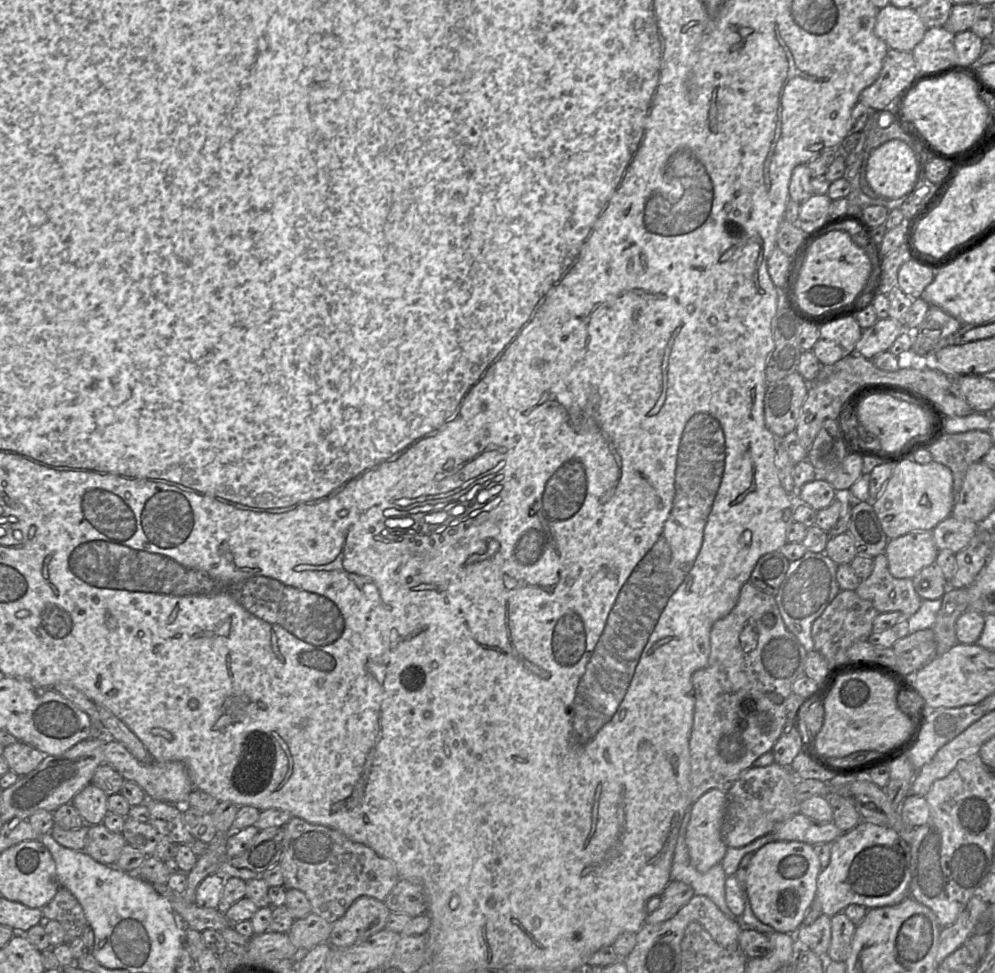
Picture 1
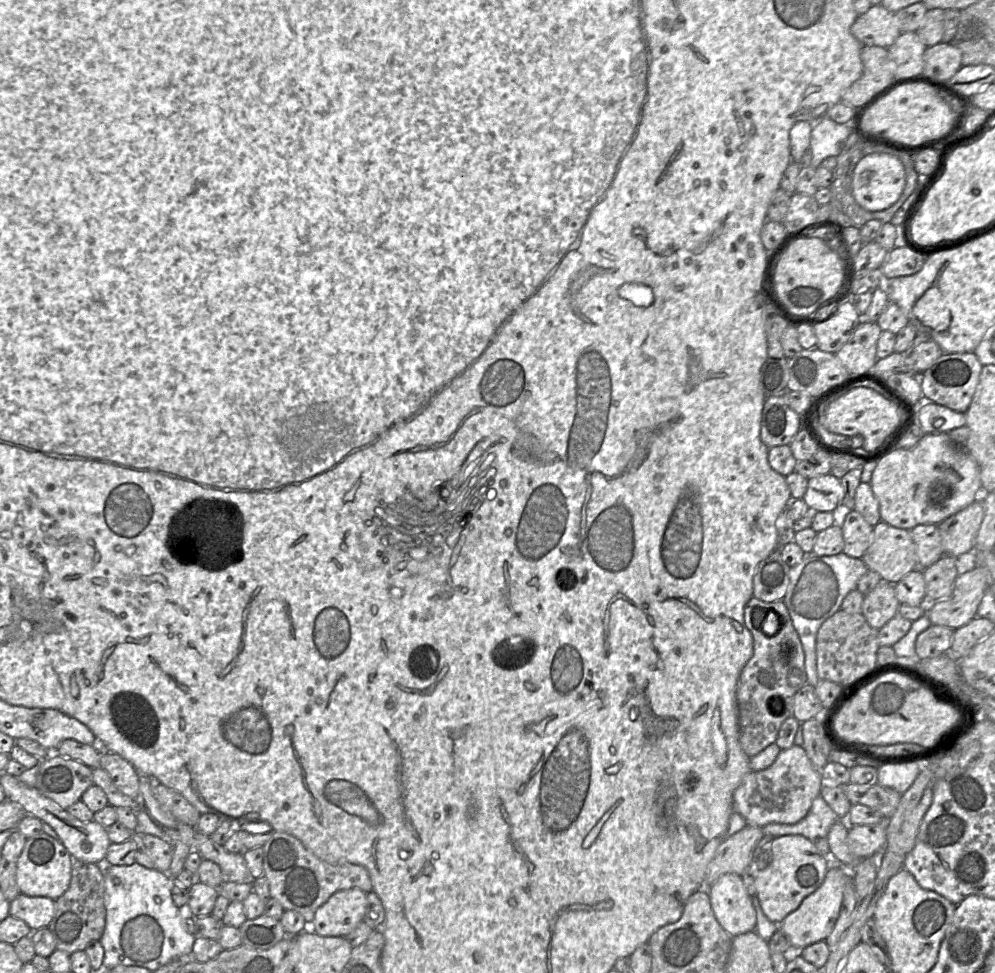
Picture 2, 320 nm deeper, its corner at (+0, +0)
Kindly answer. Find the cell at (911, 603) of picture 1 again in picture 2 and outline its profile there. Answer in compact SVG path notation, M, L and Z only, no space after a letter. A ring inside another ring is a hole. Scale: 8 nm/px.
M882 579L873 591L864 596L862 614L872 628L879 630L898 614L900 605L895 584Z

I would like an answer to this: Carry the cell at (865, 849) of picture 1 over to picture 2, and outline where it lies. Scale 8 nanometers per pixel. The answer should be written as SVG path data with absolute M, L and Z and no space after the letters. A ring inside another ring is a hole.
M834 862L831 863L821 886L808 895L795 911L778 924L778 929L784 932L794 949L801 950L815 942L824 941L831 933L840 914L844 888L851 880L849 869Z

